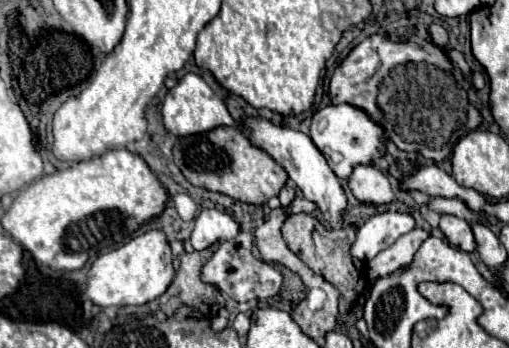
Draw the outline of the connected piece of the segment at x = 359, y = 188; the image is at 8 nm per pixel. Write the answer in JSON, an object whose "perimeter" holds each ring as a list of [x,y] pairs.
{"perimeter":[[[357,166],[347,184],[359,202],[371,204],[397,202],[389,184],[389,176],[373,166]]]}

